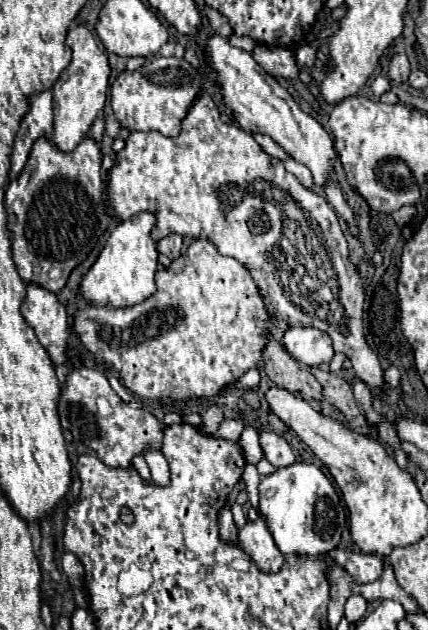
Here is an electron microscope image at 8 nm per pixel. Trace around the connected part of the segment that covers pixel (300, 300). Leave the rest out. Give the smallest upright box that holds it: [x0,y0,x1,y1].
[107,87,385,385]

